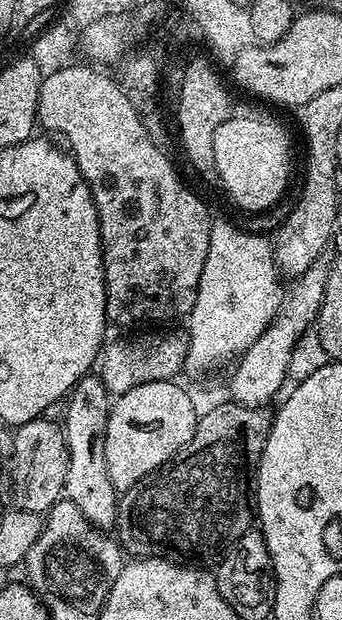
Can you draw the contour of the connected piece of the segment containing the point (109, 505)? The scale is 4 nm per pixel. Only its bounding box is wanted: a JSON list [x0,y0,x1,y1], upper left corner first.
[61,373,117,529]

